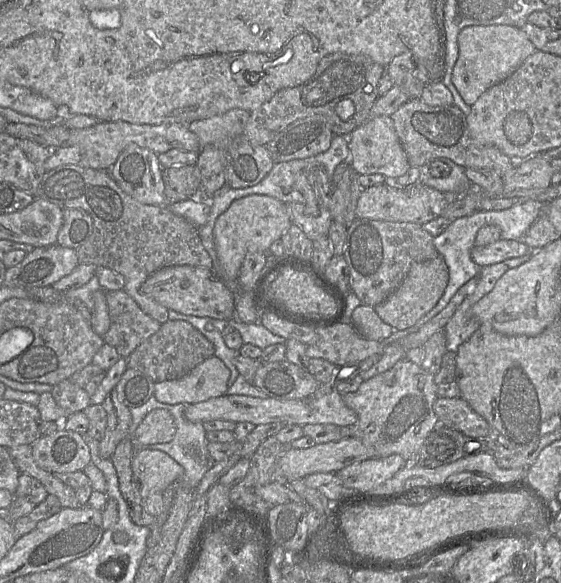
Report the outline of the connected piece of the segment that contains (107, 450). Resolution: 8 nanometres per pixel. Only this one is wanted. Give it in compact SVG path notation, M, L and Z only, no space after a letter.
M115 388L110 391L101 404L107 413L107 425L99 444L99 454L104 459L113 455L117 445L129 435L131 425L130 409L117 397Z

